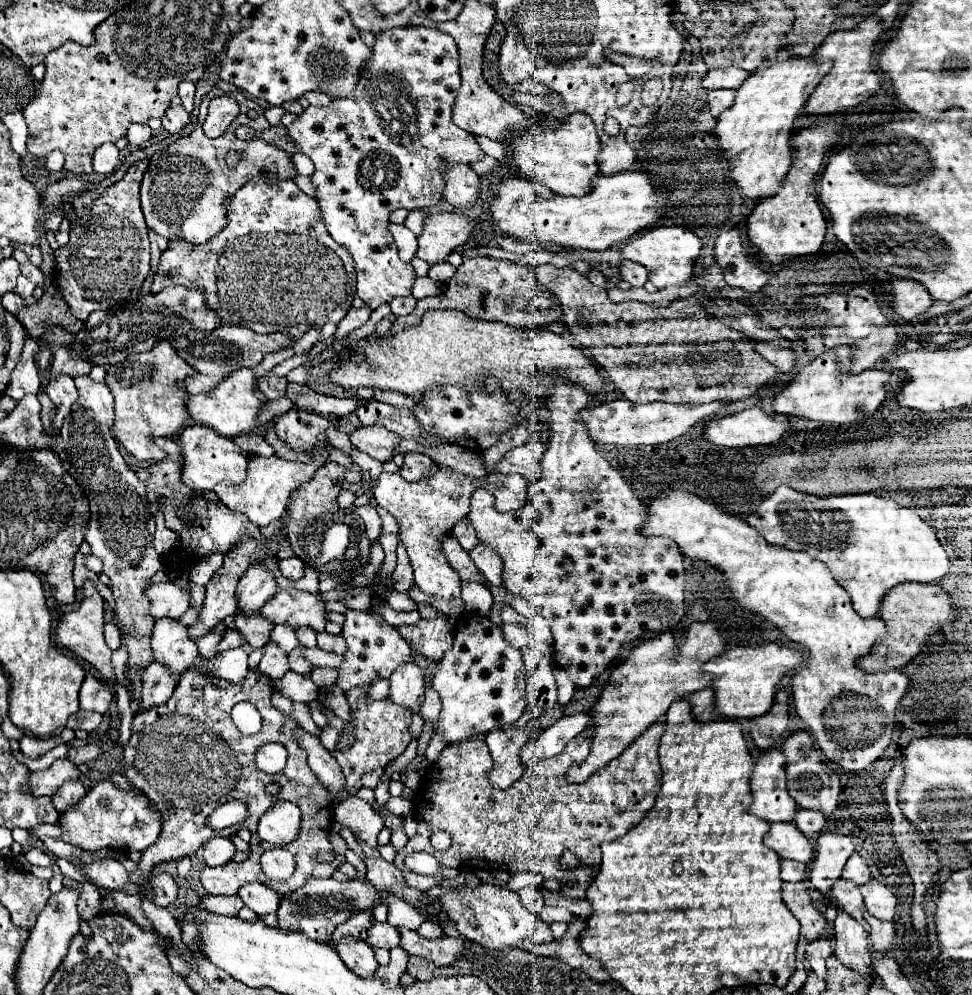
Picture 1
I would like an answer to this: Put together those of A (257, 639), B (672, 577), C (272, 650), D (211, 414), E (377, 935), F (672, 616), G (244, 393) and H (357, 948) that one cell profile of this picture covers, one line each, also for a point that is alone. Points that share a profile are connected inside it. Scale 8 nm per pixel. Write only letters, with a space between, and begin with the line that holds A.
A
B F
C
D G
E
H

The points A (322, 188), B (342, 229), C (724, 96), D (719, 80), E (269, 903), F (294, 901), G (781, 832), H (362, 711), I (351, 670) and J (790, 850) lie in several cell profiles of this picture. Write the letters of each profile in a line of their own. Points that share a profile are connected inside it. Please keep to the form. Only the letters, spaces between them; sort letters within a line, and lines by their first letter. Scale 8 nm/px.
A B
C
D
E
F
G J
H
I

